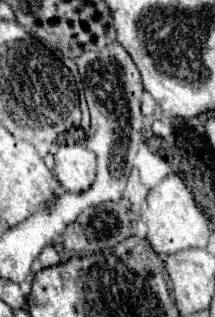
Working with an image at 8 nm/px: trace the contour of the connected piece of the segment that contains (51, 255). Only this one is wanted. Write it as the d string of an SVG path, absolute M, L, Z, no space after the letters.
M50 244L50 246L44 248L44 252L34 260L32 272L38 272L38 270L42 270L42 268L48 268L48 266L52 266L52 264L56 264L56 262L60 262L60 256L58 256L56 248Z

